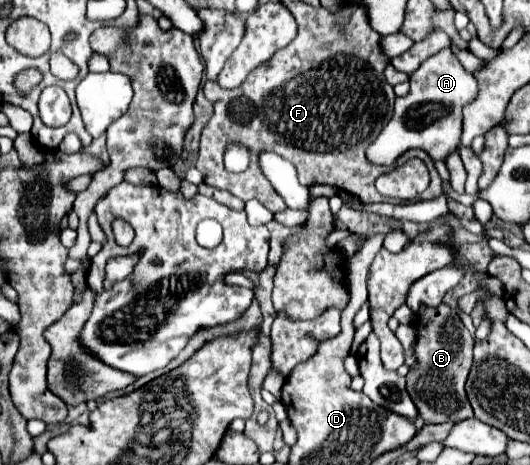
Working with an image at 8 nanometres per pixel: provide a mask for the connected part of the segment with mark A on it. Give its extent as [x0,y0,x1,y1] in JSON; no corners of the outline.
[366,48,478,166]

